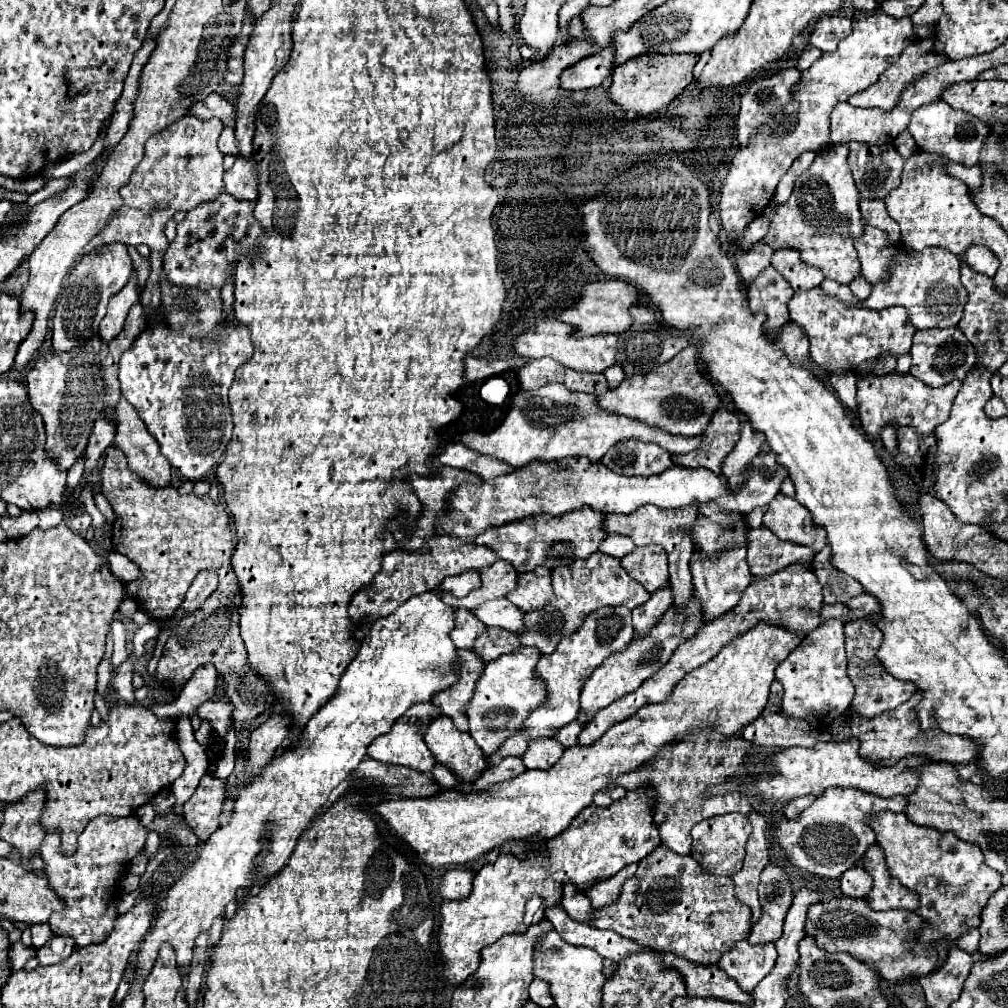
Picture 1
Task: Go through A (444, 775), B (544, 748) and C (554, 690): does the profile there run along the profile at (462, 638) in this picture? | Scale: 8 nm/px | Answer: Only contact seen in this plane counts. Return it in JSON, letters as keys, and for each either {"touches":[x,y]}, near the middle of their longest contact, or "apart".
{"A":"apart","B":"apart","C":"apart"}

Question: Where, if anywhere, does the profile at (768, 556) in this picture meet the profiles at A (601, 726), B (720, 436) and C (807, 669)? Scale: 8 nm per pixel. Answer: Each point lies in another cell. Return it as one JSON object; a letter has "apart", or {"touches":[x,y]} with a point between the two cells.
{"A":{"touches":[782,568]},"B":"apart","C":"apart"}

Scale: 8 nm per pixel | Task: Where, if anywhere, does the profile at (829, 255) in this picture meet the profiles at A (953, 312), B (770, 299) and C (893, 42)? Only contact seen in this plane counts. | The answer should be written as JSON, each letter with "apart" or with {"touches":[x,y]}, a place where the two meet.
{"A":{"touches":[837,281]},"B":"apart","C":{"touches":[767,245]}}

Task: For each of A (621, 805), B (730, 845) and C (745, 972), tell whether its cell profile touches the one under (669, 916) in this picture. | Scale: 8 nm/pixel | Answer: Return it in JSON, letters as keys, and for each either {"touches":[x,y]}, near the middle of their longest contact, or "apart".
{"A":{"touches":[650,852]},"B":{"touches":[706,870]},"C":{"touches":[729,949]}}

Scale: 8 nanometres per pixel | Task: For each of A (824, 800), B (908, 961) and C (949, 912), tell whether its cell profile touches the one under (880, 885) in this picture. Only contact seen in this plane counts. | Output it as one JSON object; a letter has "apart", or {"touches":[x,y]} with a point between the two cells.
{"A":{"touches":[867,849]},"B":{"touches":[886,909]},"C":{"touches":[897,877]}}

